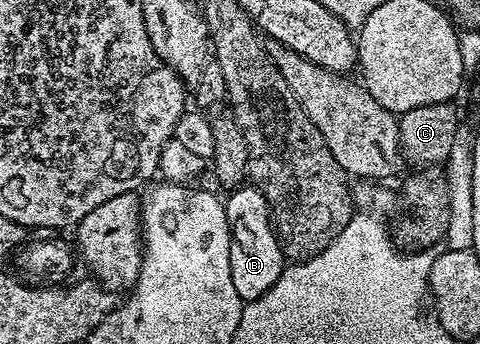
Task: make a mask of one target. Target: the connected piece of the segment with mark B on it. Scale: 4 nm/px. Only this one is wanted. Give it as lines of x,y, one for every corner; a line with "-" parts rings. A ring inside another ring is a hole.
252,186
234,188
224,197
225,223
227,225
227,251
231,266
231,282
235,282
235,294
244,302
258,300
275,282
287,263
273,229
273,217
269,215
269,203
259,189

